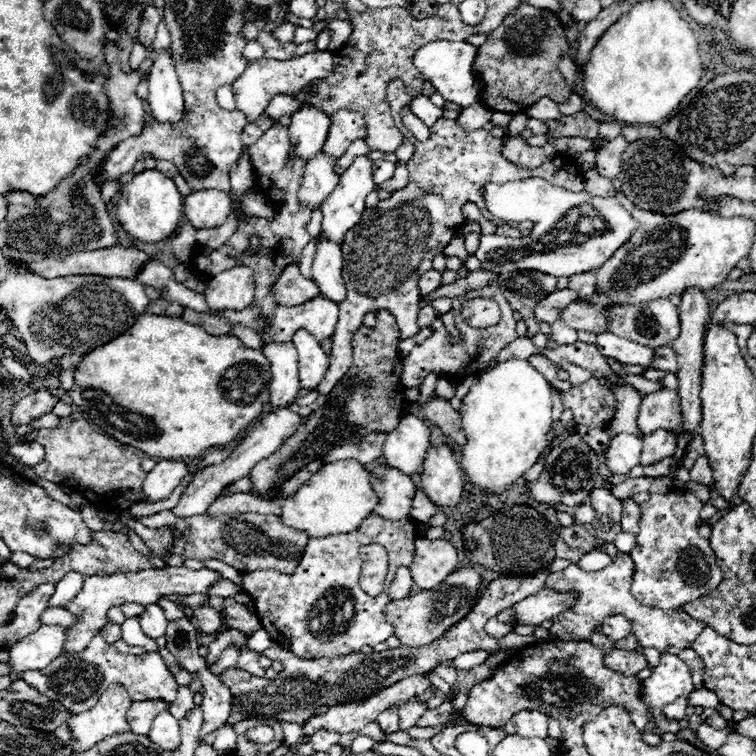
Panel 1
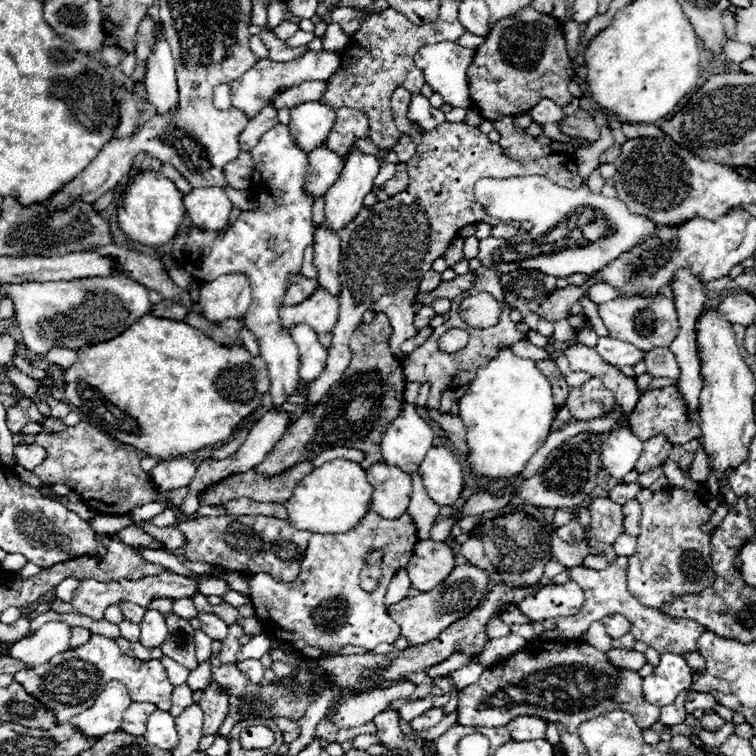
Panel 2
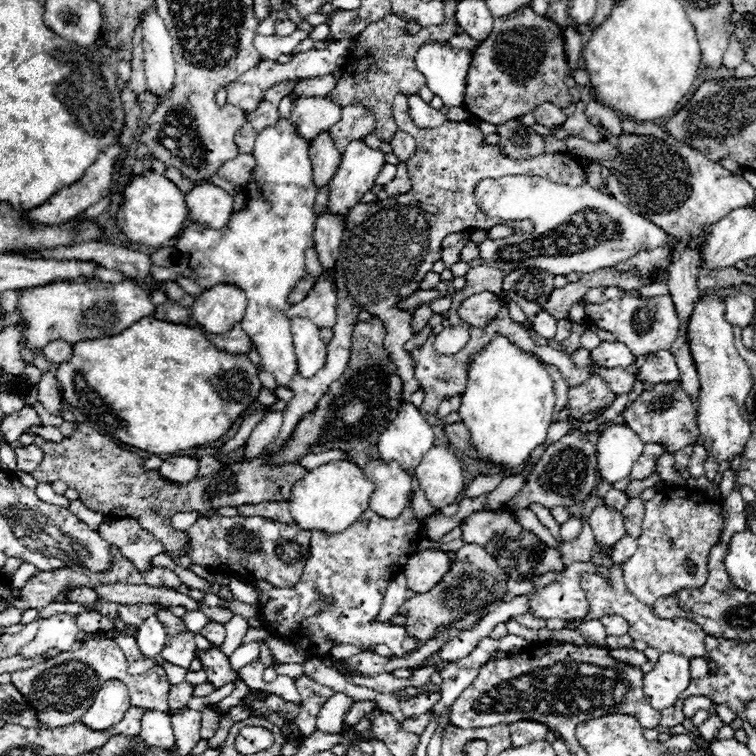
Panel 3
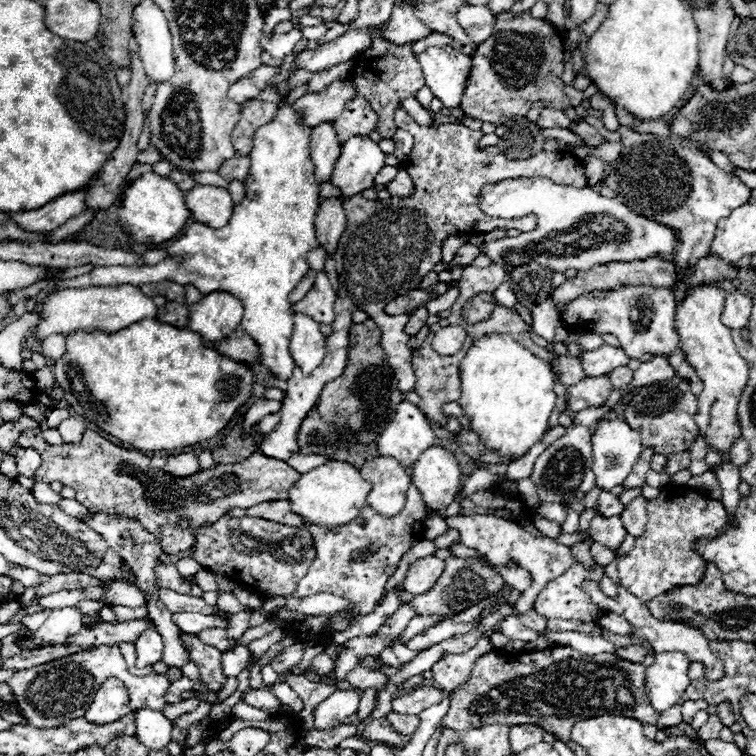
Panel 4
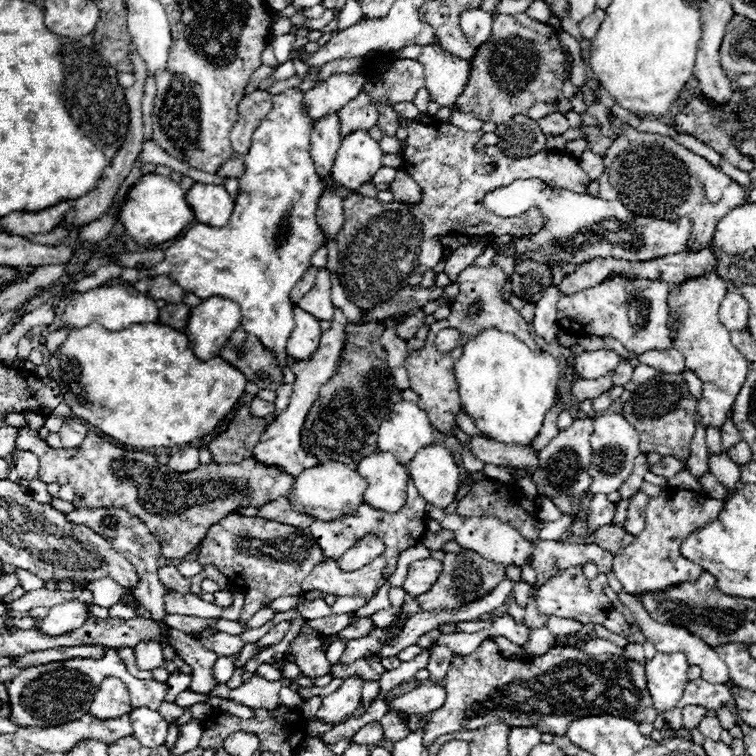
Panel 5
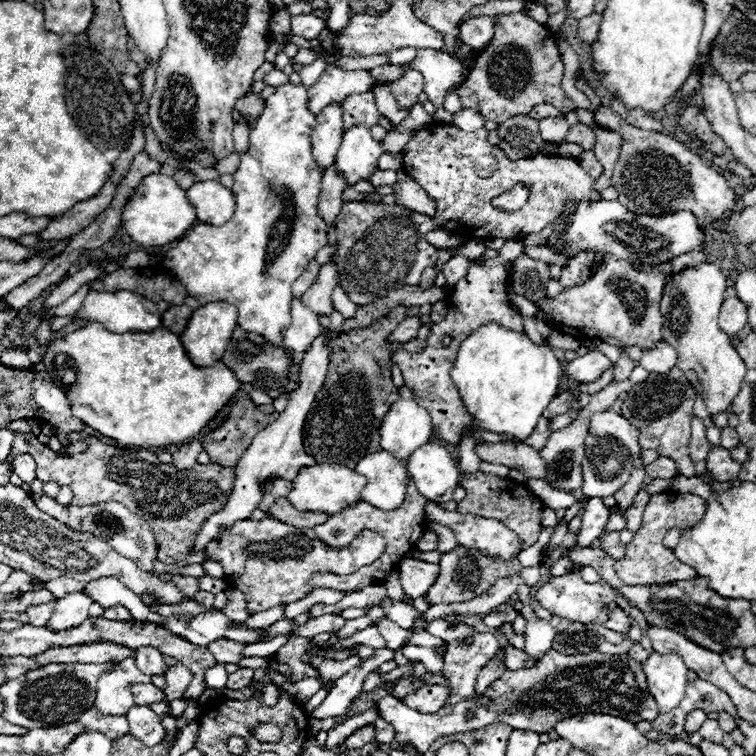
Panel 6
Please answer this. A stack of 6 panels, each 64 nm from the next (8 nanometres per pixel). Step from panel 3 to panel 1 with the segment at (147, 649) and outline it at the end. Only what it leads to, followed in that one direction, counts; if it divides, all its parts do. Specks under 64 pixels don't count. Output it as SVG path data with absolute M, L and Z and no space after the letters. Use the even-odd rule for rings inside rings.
M158 602L146 606L144 614L140 616L140 626L142 626L142 630L144 630L150 638L158 638L158 636L164 636L164 634L166 634L168 620L166 620L166 616L164 616L164 610L158 606Z

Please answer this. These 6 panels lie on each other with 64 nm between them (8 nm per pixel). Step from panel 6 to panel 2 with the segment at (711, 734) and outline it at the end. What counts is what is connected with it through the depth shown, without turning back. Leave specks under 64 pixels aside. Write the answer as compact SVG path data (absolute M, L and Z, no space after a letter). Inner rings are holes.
M706 714L702 718L702 728L706 728L706 730L720 730L724 724L726 722L718 714Z

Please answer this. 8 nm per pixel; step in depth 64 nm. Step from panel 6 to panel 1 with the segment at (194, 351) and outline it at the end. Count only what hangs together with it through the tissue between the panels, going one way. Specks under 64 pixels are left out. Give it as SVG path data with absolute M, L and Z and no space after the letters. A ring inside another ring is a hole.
M238 264L214 276L208 282L204 294L212 308L242 310L254 302L254 290L256 290L256 280L252 268Z

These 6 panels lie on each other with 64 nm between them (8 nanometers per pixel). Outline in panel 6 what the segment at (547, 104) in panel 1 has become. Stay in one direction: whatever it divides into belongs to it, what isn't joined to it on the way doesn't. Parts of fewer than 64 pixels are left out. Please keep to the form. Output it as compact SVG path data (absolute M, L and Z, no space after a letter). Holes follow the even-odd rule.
M542 118L540 120L540 134L546 142L560 142L568 132L568 122L560 118Z

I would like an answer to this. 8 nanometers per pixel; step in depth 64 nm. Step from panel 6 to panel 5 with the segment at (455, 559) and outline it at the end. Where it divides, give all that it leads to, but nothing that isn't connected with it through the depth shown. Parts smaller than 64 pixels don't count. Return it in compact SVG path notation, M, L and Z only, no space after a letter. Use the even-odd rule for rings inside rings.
M464 550L462 554L452 554L448 552L442 560L444 568L442 574L438 576L438 582L434 584L434 590L418 596L418 606L424 612L432 612L432 610L454 610L460 608L468 602L474 602L482 596L486 596L490 590L494 590L502 580L504 580L504 566L498 566L486 558L482 558L480 554L474 554L472 550Z

